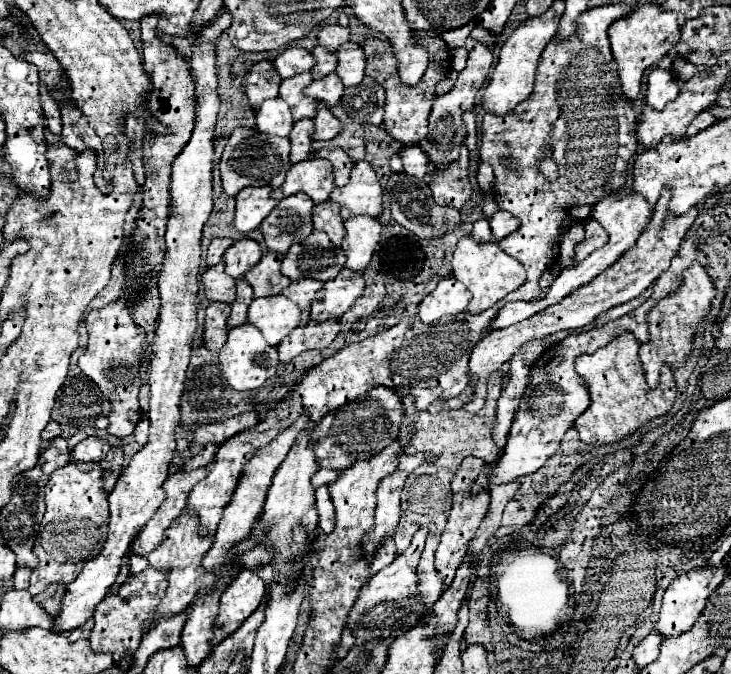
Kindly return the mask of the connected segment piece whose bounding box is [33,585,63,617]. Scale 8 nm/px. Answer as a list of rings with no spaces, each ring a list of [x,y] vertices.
[[[49,585],[49,589],[47,589],[45,593],[33,597],[33,599],[35,599],[35,603],[39,603],[49,615],[54,617],[61,607],[63,587],[59,587],[59,585]]]

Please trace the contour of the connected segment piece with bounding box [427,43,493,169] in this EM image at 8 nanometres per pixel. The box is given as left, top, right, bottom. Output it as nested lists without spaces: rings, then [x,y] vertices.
[[[477,43],[475,49],[469,53],[469,61],[467,61],[467,67],[459,73],[459,79],[455,83],[455,87],[447,93],[447,95],[441,95],[433,101],[433,111],[431,111],[431,117],[429,117],[429,141],[431,141],[431,151],[429,151],[429,159],[435,167],[447,167],[449,163],[457,161],[459,159],[459,147],[467,135],[467,127],[463,125],[463,113],[465,111],[473,111],[475,109],[475,101],[477,101],[477,91],[483,87],[487,75],[489,75],[489,69],[493,65],[493,53]]]

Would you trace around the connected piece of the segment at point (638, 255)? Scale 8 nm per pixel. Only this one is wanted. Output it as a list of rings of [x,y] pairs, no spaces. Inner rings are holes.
[[[663,189],[661,197],[655,205],[655,215],[649,223],[649,229],[639,237],[637,245],[633,249],[629,249],[615,265],[611,265],[609,269],[605,269],[601,275],[597,275],[589,285],[583,285],[583,289],[573,291],[569,297],[561,299],[555,305],[545,307],[541,313],[535,313],[533,317],[521,321],[519,325],[511,325],[509,329],[503,329],[501,333],[487,333],[473,349],[471,357],[469,357],[469,373],[479,377],[477,389],[475,389],[475,399],[471,401],[471,405],[465,405],[465,409],[479,411],[485,405],[485,397],[487,397],[487,379],[493,371],[501,369],[503,363],[507,363],[515,353],[519,353],[529,341],[537,341],[543,339],[547,335],[553,335],[557,331],[577,331],[583,329],[585,325],[589,325],[591,321],[595,321],[601,313],[609,311],[611,307],[623,305],[631,299],[635,299],[637,295],[641,295],[653,281],[657,281],[657,277],[669,267],[669,261],[679,253],[679,245],[685,237],[685,233],[689,231],[689,227],[693,225],[699,209],[693,207],[689,209],[689,213],[683,215],[671,215],[669,209],[669,201],[671,201],[671,189]]]

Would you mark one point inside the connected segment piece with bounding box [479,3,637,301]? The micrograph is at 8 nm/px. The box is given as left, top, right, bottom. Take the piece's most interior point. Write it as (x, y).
(577, 116)

